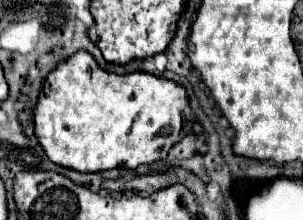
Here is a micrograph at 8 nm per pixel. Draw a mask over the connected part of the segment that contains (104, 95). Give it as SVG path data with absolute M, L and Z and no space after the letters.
M81 50L67 58L65 62L61 62L47 76L39 96L39 104L35 106L35 134L49 160L63 168L79 172L137 168L139 164L165 160L169 150L181 138L193 134L189 96L181 84L147 72L133 74L105 72L89 52Z

